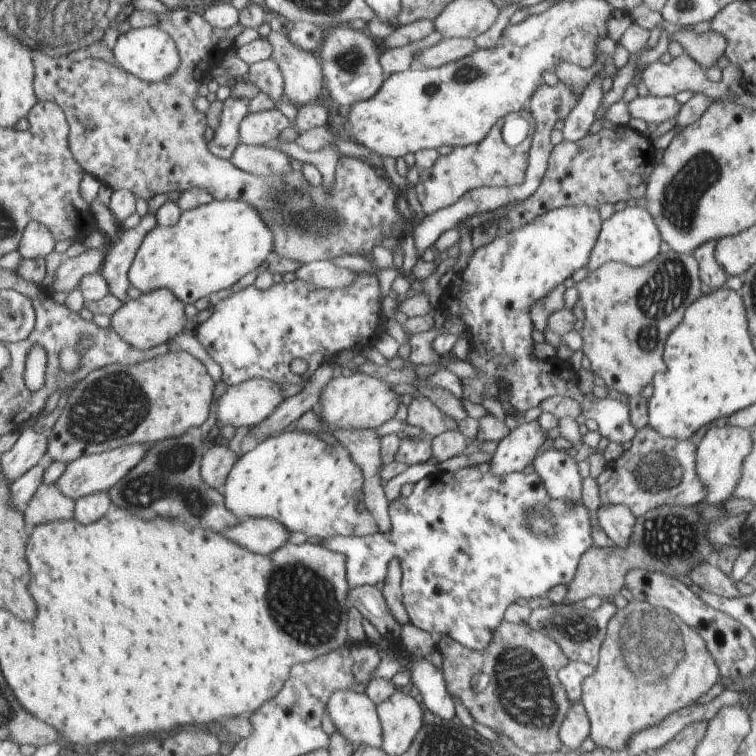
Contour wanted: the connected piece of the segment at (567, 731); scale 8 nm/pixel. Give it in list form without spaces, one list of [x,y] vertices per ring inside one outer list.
[[[581,702],[572,703],[568,718],[560,730],[561,744],[564,749],[576,751],[592,731],[592,719]]]

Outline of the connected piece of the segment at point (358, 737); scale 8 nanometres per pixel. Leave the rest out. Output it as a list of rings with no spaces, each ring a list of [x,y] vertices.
[[[353,690],[338,691],[329,702],[329,713],[338,731],[355,746],[380,748],[384,740],[377,706],[366,695]]]

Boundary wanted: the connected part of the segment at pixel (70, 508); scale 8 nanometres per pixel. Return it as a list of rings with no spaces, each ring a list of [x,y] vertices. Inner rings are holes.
[[[58,482],[53,485],[44,483],[24,511],[27,528],[32,533],[37,526],[52,521],[74,519],[77,513],[77,500],[68,496]]]

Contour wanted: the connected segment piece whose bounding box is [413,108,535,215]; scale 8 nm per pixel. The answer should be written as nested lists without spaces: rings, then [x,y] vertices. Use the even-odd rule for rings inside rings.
[[[528,108],[522,109],[517,115],[530,122],[530,132],[522,143],[510,146],[504,142],[501,130],[505,118],[502,118],[480,143],[456,147],[451,154],[440,155],[432,168],[415,172],[413,176],[419,181],[414,188],[427,215],[456,204],[460,198],[464,198],[468,192],[478,187],[511,187],[525,182],[525,172],[529,168],[529,152],[533,144],[535,120]]]

